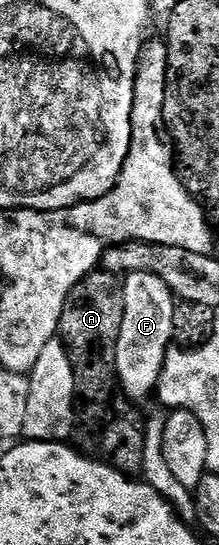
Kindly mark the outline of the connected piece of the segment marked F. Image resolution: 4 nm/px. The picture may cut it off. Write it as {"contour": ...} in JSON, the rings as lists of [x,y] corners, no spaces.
{"contour":[[[132,271],[124,278],[124,313],[120,326],[119,341],[116,342],[116,369],[120,390],[125,390],[124,398],[129,401],[145,399],[152,396],[161,380],[162,366],[165,364],[166,353],[170,348],[174,333],[174,309],[176,298],[170,287],[157,274],[146,271]]]}

